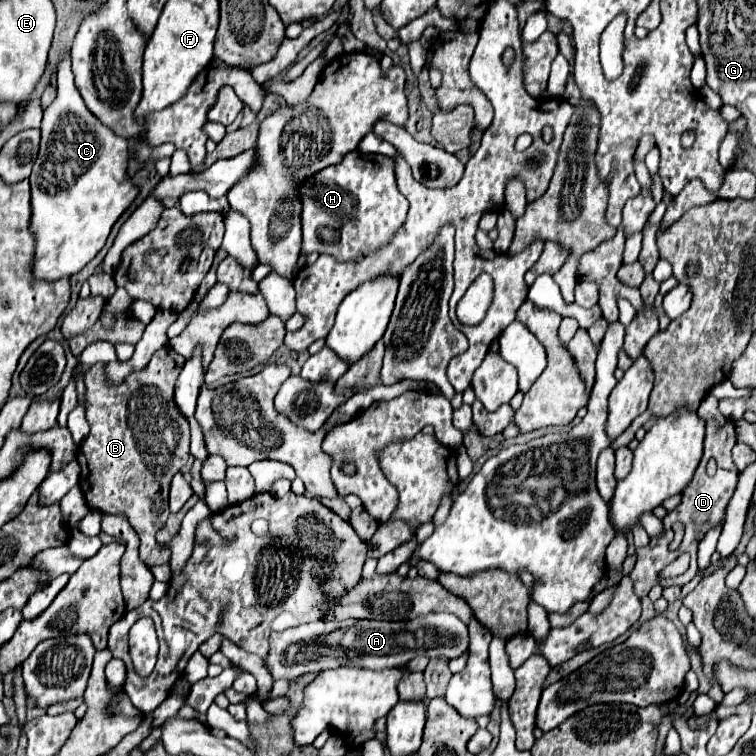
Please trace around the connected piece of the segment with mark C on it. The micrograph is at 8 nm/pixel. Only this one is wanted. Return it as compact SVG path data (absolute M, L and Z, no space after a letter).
M70 53L58 63L58 95L44 109L40 125L40 151L38 159L32 165L30 187L32 187L32 221L30 229L36 235L36 255L34 255L34 275L44 281L56 281L60 277L70 277L78 273L96 253L106 245L112 225L120 215L134 203L138 187L128 177L128 159L130 147L124 137L114 135L104 127L80 99L80 93L74 87L70 71Z

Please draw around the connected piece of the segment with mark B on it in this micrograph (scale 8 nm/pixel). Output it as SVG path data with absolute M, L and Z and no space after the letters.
M162 347L142 371L130 373L120 385L106 379L104 363L96 363L84 373L90 433L86 437L88 441L82 441L76 453L82 467L80 489L90 509L106 515L124 513L128 517L142 541L140 559L148 567L168 563L170 559L170 553L156 543L154 535L168 519L170 479L186 465L190 451L190 425L172 403L174 381L182 367L184 357L176 355L170 347Z

